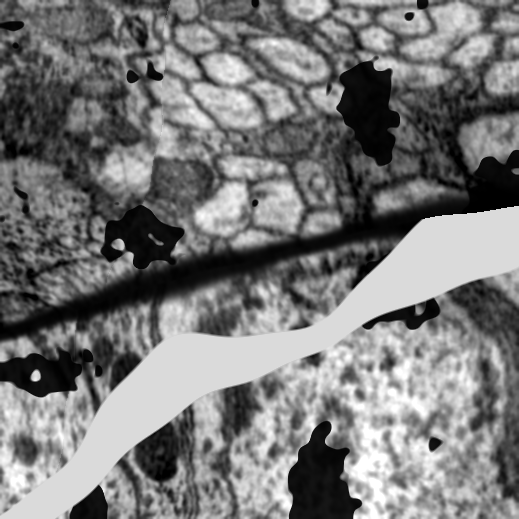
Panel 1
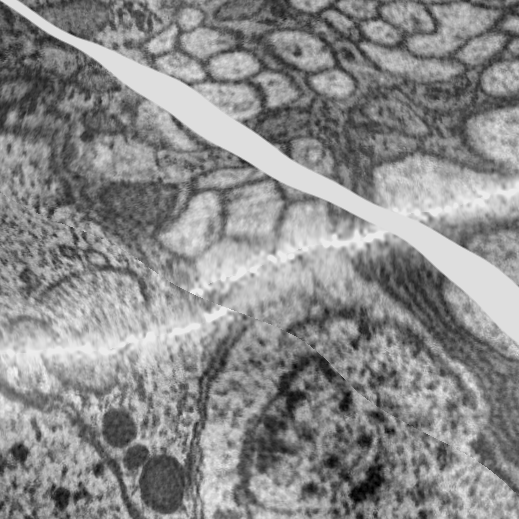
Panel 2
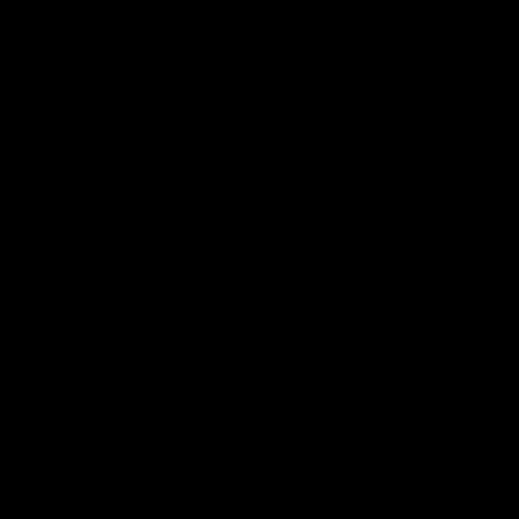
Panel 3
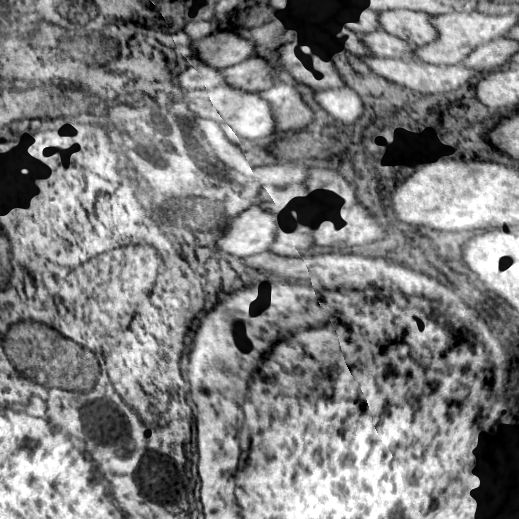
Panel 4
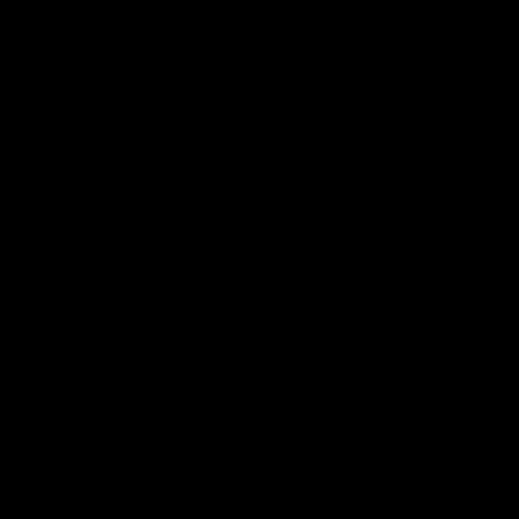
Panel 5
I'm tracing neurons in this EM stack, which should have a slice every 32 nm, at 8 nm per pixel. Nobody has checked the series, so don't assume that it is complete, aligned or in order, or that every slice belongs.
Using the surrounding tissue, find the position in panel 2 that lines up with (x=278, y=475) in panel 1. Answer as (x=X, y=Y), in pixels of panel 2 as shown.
(x=314, y=509)

